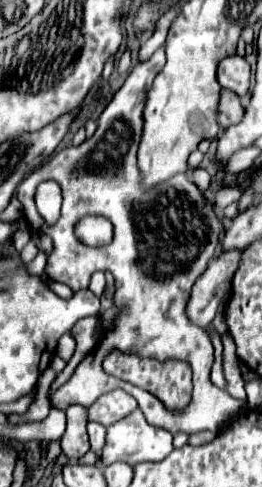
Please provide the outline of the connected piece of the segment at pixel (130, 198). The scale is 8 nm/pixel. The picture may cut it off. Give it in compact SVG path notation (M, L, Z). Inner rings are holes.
M163 47L155 51L149 61L137 63L123 87L115 93L113 101L101 113L93 137L85 139L79 147L61 149L45 165L29 173L17 187L17 199L23 205L23 215L31 229L39 233L49 233L53 239L55 249L49 255L45 269L49 279L65 283L73 291L79 291L87 289L89 277L95 271L111 271L117 283L115 303L127 305L127 309L117 319L117 327L107 333L95 349L77 365L73 377L53 393L51 403L59 409L67 409L73 403L89 407L103 393L123 389L137 399L139 409L155 427L169 429L171 433L197 433L205 429L221 433L227 427L227 421L245 409L245 403L233 399L227 391L215 387L209 381L209 369L213 365L213 345L207 331L195 327L189 321L185 313L185 301L189 301L189 289L213 259L215 247L219 245L219 235L225 231L225 227L223 221L215 215L211 201L205 199L183 173L171 177L171 181L157 185L157 189L153 189L155 195L151 193L151 189L143 189L135 157L143 129L145 97L149 85L163 69L163 65ZM43 181L55 181L63 191L63 209L55 227L49 227L43 221L33 201L35 189ZM87 215L101 215L113 223L113 243L89 247L77 239L75 225ZM109 349L139 353L141 357L157 357L159 361L171 357L185 359L193 369L195 387L191 407L181 413L167 411L163 403L152 394L127 381L107 375L101 363Z

